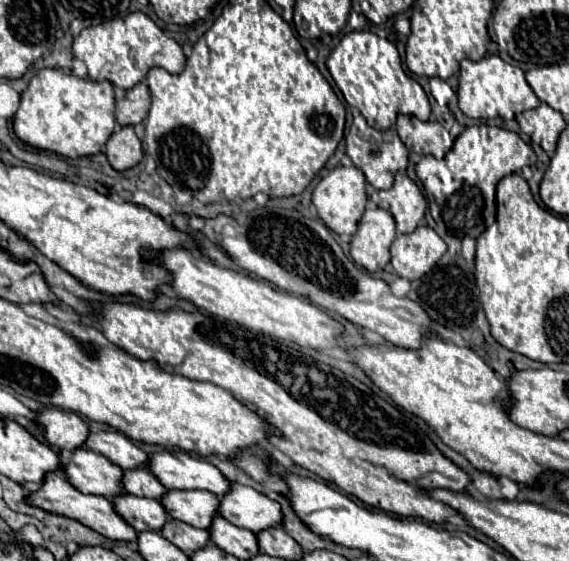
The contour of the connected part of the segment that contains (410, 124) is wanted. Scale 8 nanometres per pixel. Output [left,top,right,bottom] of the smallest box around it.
[397,115,454,159]

